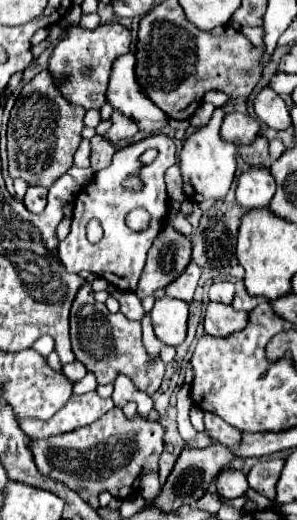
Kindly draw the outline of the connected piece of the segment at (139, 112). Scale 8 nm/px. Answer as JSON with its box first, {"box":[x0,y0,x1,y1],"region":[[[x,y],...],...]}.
{"box":[106,54,168,134],"region":[[[134,54],[116,58],[116,64],[112,64],[106,100],[112,104],[112,108],[118,108],[128,118],[132,118],[144,134],[152,134],[168,124],[168,116],[140,92],[134,64]]]}

